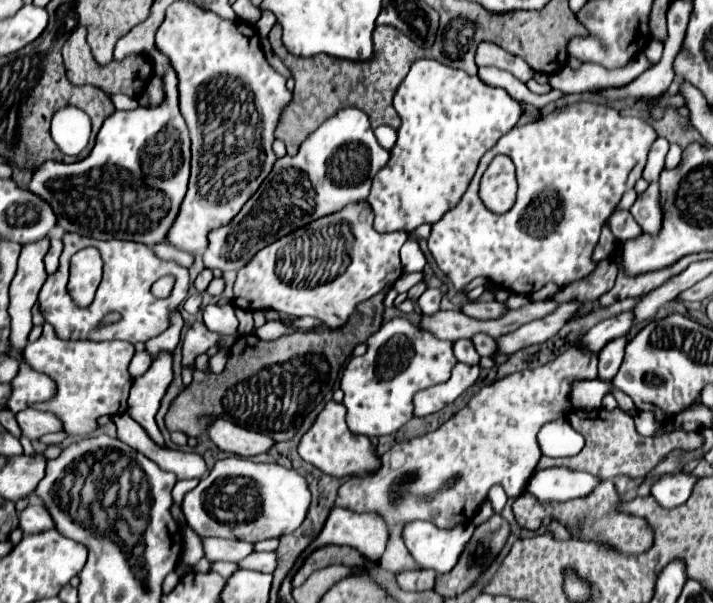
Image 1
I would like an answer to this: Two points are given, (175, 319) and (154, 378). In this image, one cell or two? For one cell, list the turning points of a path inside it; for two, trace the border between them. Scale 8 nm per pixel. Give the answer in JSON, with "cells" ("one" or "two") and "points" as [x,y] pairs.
{"cells":"two","points":[[153,359],[156,358],[158,352],[161,352],[162,350],[170,351],[172,353]]}

